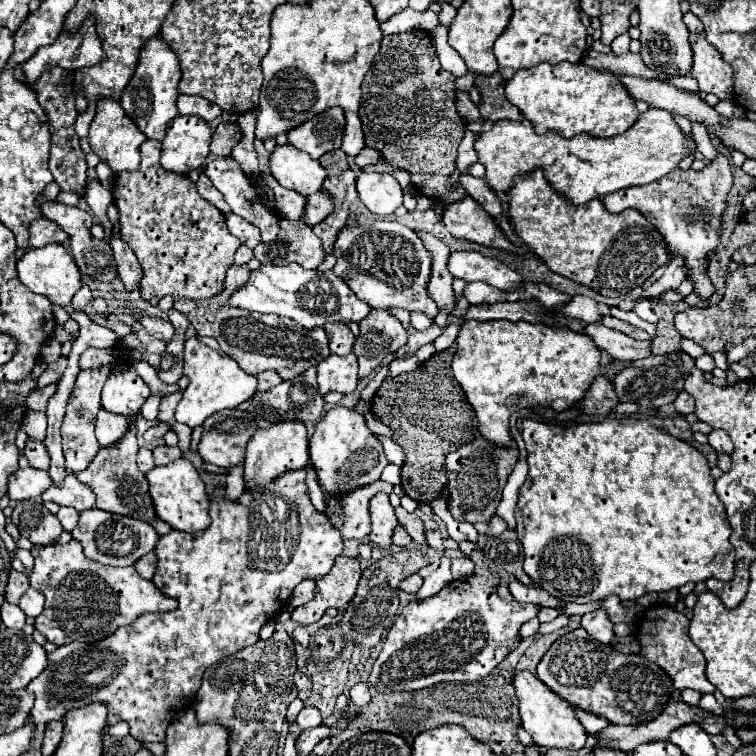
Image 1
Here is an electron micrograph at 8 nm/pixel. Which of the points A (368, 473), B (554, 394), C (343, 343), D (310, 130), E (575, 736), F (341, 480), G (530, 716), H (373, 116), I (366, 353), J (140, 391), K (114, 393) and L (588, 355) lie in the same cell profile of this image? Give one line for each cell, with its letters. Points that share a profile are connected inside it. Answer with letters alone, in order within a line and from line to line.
A F
B L
C
D
E G
H
I
J K

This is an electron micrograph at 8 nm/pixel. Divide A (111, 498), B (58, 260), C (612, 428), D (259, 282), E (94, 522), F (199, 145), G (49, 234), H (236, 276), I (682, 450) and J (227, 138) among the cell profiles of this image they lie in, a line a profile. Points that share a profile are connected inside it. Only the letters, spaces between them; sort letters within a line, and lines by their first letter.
A
B
C I
D
E
F
G
H
J

